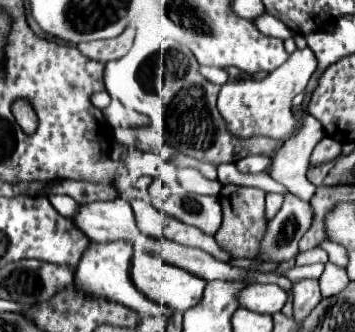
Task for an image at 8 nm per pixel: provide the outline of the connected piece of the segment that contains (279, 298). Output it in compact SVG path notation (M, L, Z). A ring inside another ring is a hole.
M251 284L239 290L237 302L251 312L275 314L287 302L287 292L283 292L277 284Z

